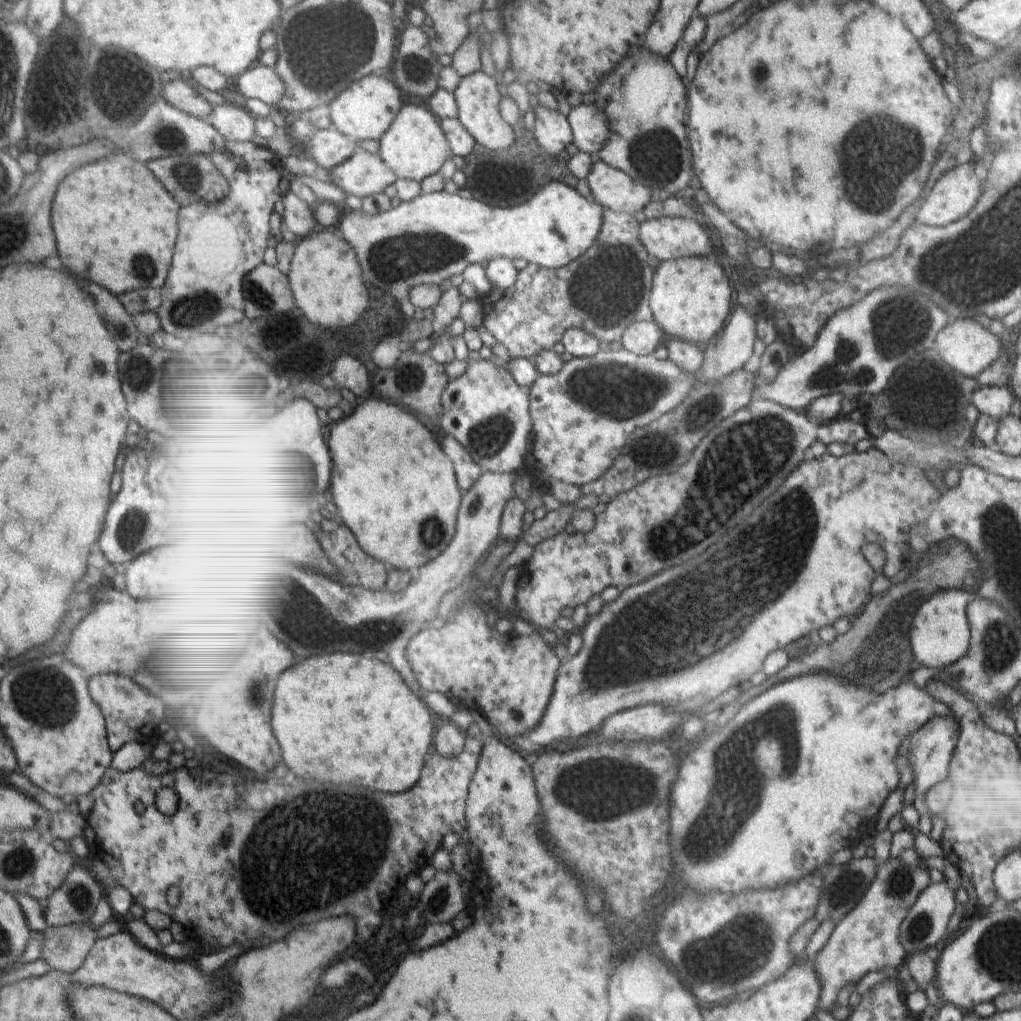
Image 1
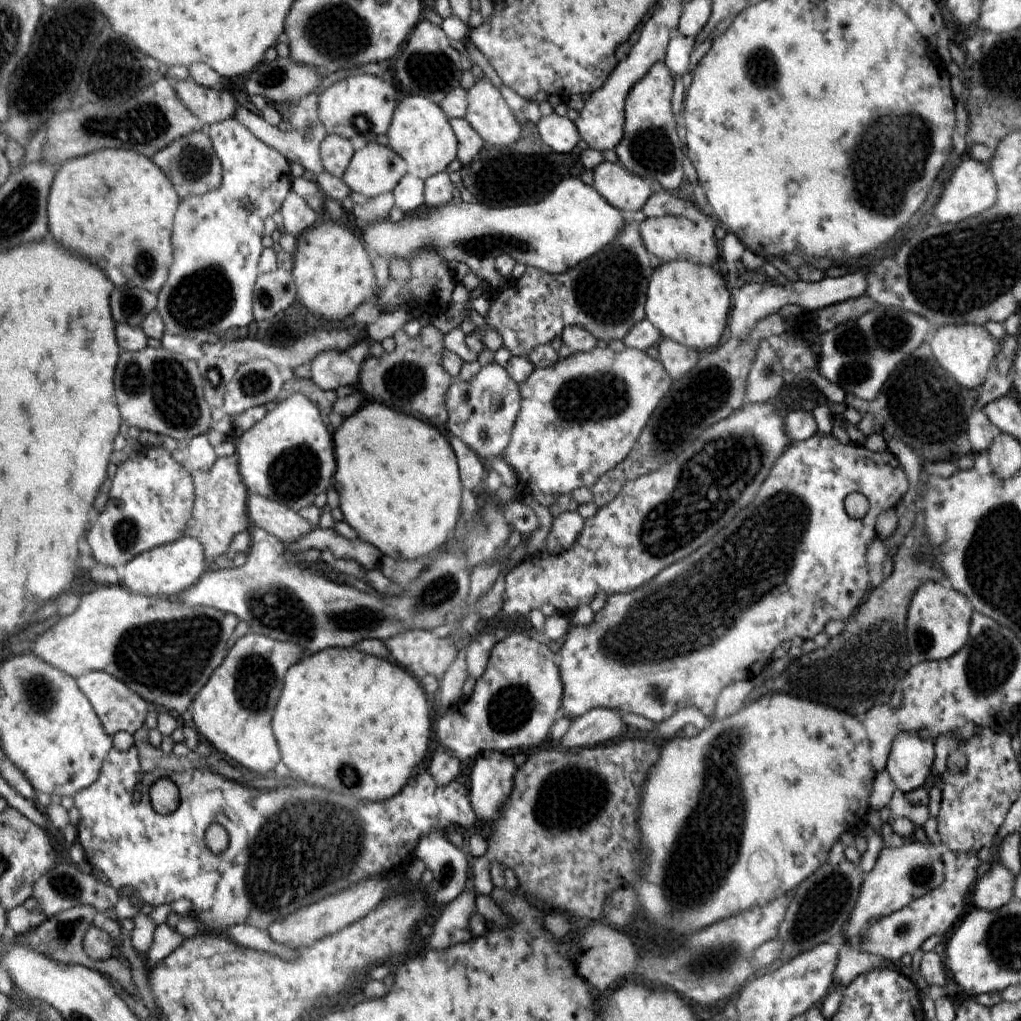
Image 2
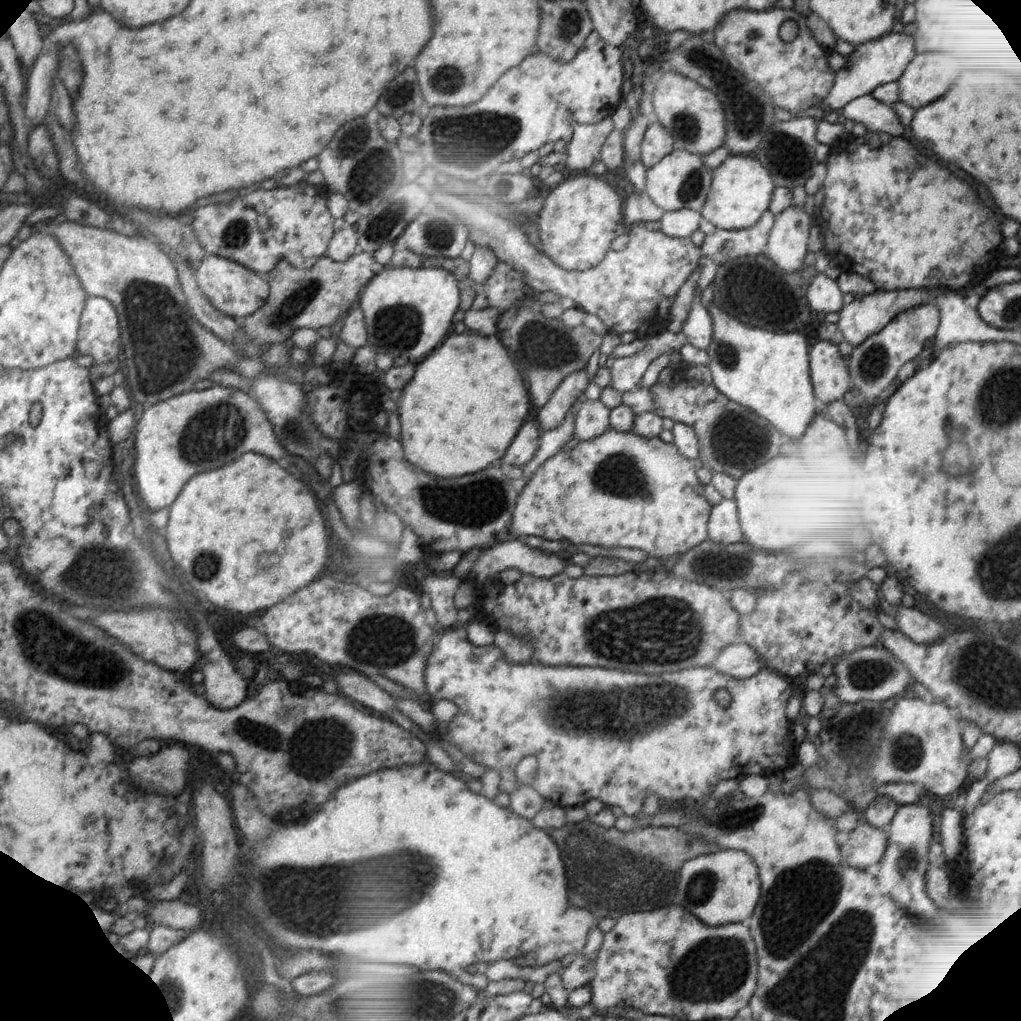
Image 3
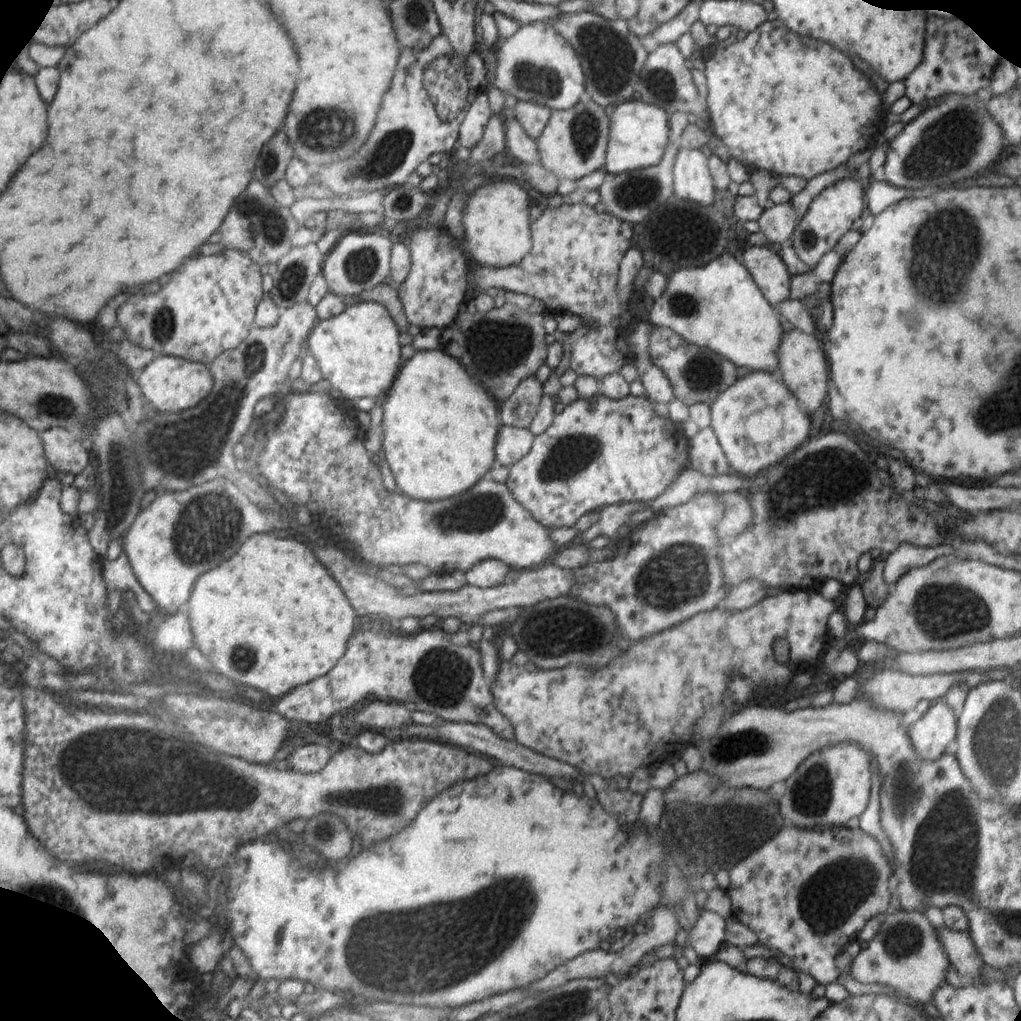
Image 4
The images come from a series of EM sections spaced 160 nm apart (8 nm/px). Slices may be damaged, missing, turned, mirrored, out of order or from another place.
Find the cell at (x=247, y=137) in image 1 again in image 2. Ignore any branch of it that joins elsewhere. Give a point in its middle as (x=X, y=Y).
(x=302, y=143)

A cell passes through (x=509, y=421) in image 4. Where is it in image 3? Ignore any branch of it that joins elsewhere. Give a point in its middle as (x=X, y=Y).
(x=552, y=415)

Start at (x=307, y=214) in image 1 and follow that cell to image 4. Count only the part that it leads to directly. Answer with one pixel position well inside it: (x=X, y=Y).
(x=476, y=118)

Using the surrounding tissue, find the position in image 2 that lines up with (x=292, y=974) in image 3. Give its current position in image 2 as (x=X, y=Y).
(x=705, y=985)

